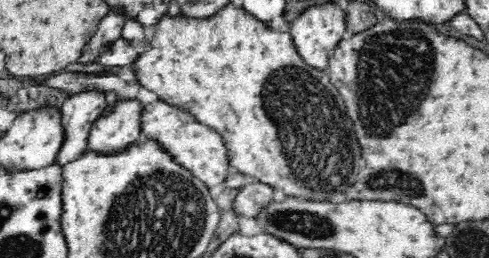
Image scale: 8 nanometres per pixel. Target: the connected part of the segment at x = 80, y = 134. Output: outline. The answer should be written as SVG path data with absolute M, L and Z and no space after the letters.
M74 93L62 104L59 123L63 127L61 148L57 150L55 165L62 168L83 156L88 148L90 128L107 106L105 93Z

